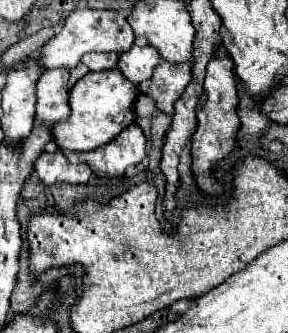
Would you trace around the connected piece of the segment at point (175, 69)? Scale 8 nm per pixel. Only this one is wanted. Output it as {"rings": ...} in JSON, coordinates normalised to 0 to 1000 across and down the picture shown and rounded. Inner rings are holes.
{"rings":[[[563,177],[556,195],[542,201],[507,285],[535,291],[542,321],[563,339],[576,345],[604,339],[611,297],[632,291],[646,255],[667,243],[667,201],[674,201],[674,177],[639,189],[583,189],[576,177]]]}

